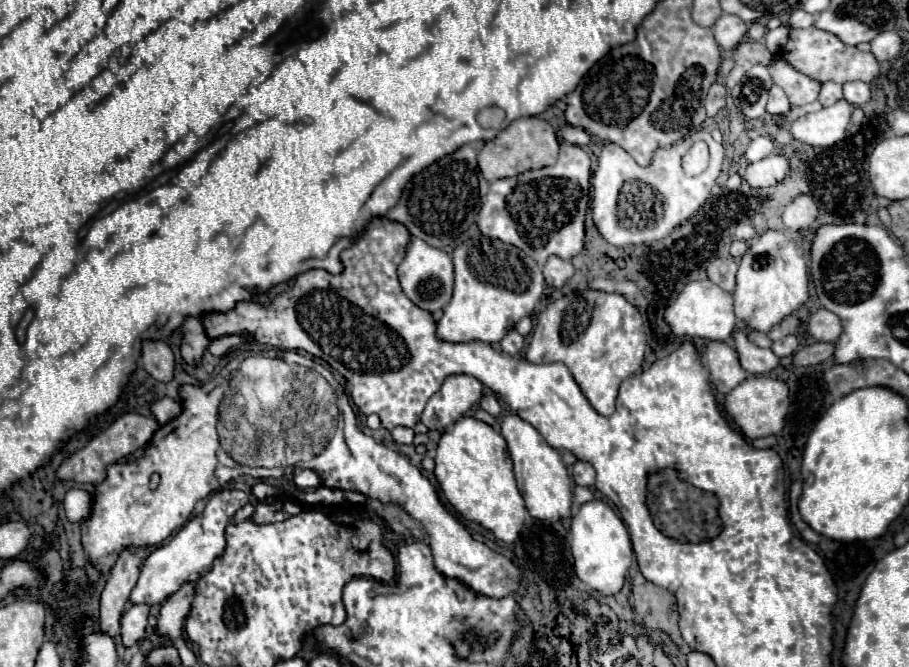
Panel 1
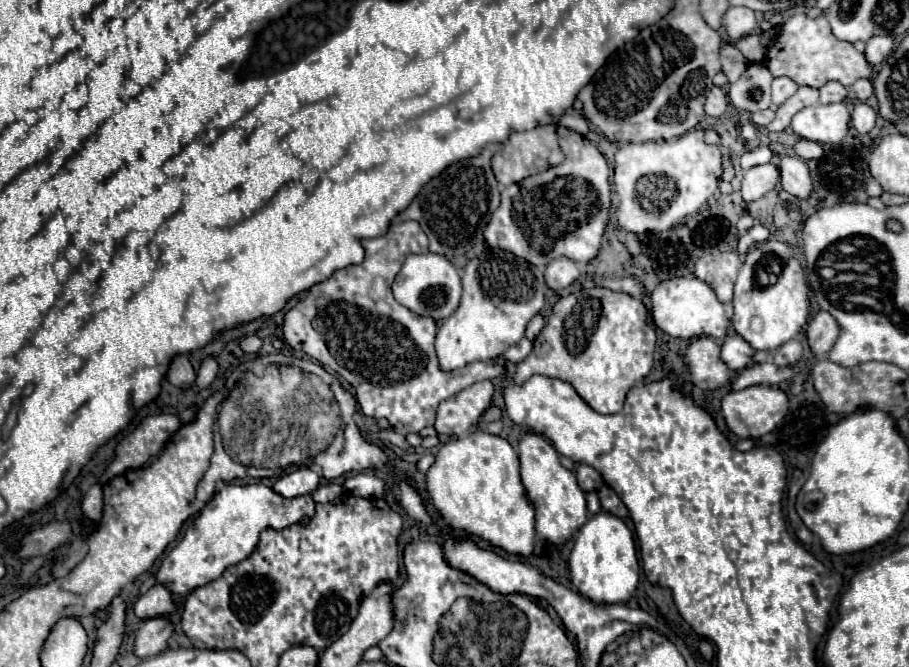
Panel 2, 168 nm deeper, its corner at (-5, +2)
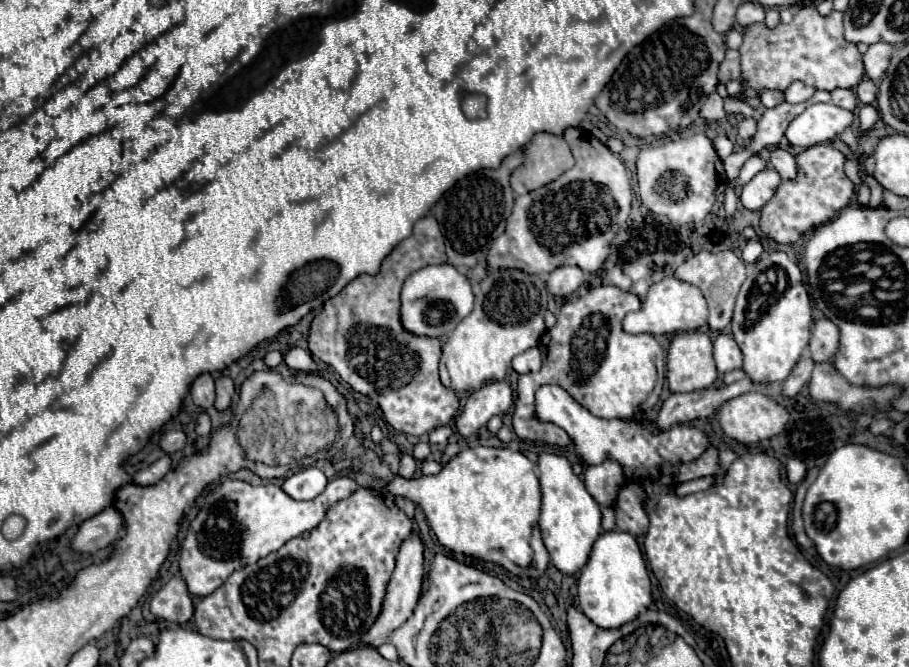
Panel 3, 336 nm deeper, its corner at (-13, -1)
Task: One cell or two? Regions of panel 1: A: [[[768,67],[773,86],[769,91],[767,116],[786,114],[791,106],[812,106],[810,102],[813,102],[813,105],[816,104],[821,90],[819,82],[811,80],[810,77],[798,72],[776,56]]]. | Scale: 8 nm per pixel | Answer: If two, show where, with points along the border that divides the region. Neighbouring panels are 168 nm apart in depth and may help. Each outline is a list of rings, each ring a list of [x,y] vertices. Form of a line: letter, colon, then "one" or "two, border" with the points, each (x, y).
A: two, border (773, 85), (776, 84), (784, 92), (791, 105)

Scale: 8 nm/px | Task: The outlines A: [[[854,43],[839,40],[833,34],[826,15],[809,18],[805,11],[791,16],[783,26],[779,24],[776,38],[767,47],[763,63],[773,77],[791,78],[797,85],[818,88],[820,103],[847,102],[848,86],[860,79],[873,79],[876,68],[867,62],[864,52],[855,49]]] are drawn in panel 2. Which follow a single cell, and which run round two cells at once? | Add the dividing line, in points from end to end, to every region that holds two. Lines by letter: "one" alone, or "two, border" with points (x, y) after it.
A: two, border (847, 87), (839, 81), (830, 80), (818, 88)

